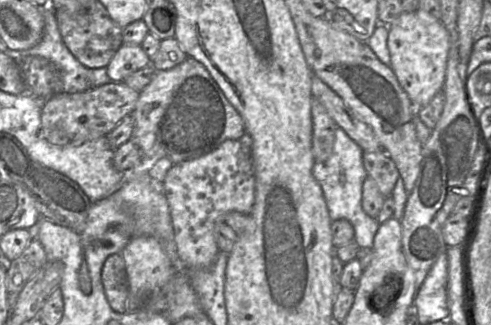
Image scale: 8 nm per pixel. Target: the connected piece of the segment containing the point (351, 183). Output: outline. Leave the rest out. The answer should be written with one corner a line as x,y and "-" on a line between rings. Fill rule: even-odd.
337,127
330,157
324,162
315,162
312,174
322,189
331,221
349,221
354,228
354,242
359,248
371,250
380,223
362,209
362,185
367,172
363,165
363,150
360,146
344,130

